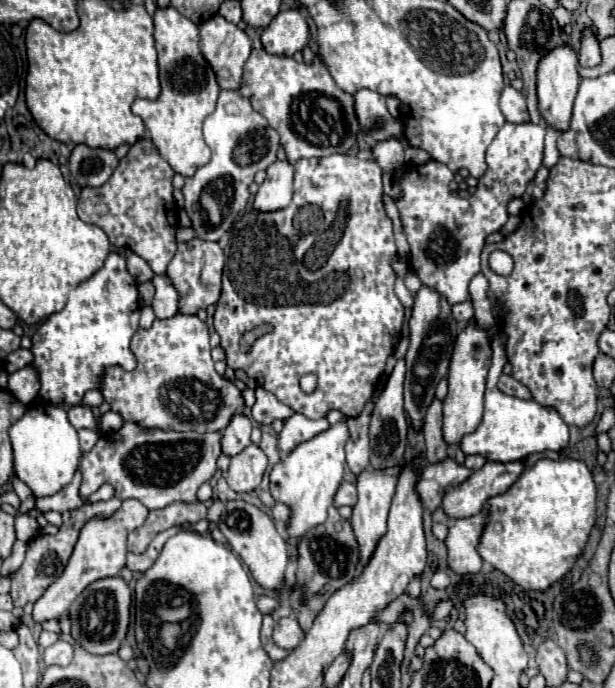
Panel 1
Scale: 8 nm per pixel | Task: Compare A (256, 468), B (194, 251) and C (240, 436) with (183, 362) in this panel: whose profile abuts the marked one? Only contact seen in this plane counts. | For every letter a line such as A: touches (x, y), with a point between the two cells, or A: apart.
A: apart
B: touches (186, 313)
C: touches (230, 419)

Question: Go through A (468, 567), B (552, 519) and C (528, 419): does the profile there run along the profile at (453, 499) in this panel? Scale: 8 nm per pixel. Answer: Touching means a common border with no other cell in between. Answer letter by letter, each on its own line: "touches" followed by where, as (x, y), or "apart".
A: touches (466, 517)
B: touches (504, 491)
C: touches (504, 461)

